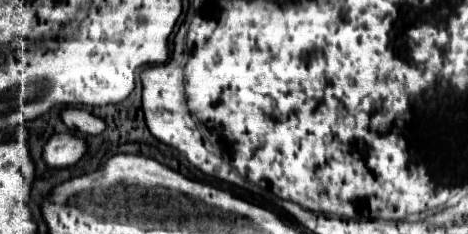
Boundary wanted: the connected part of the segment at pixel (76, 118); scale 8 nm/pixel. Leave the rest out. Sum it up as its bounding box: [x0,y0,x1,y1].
[61,108,105,136]

